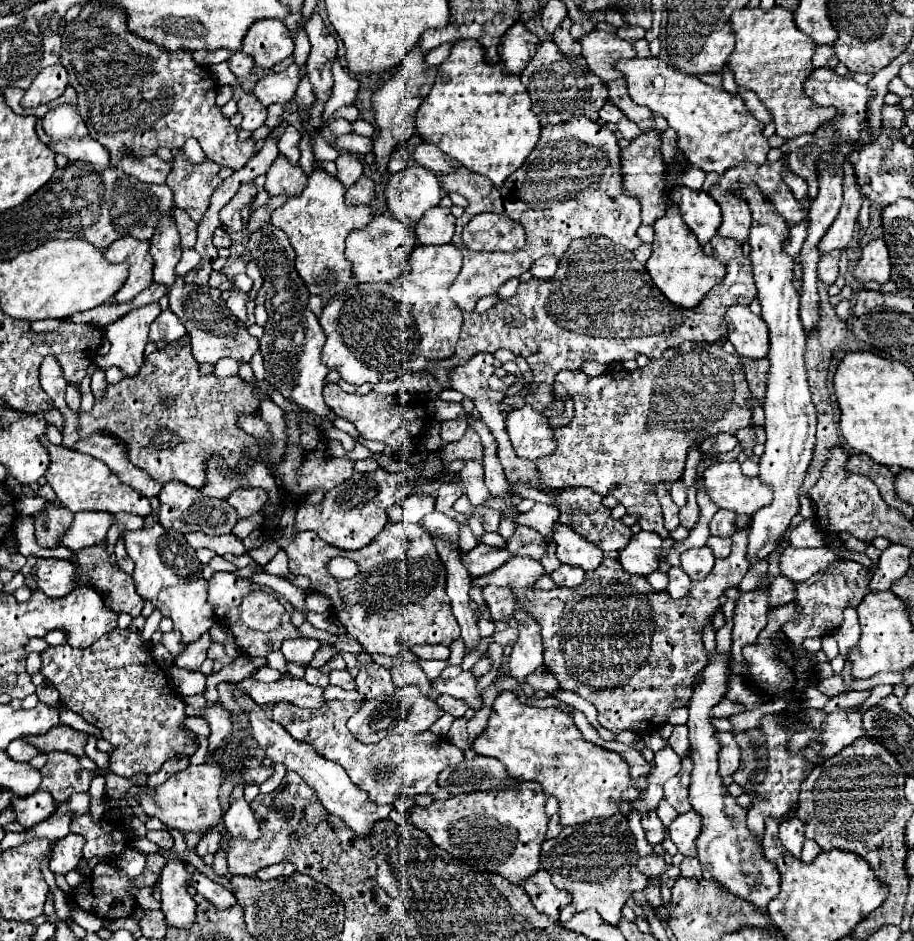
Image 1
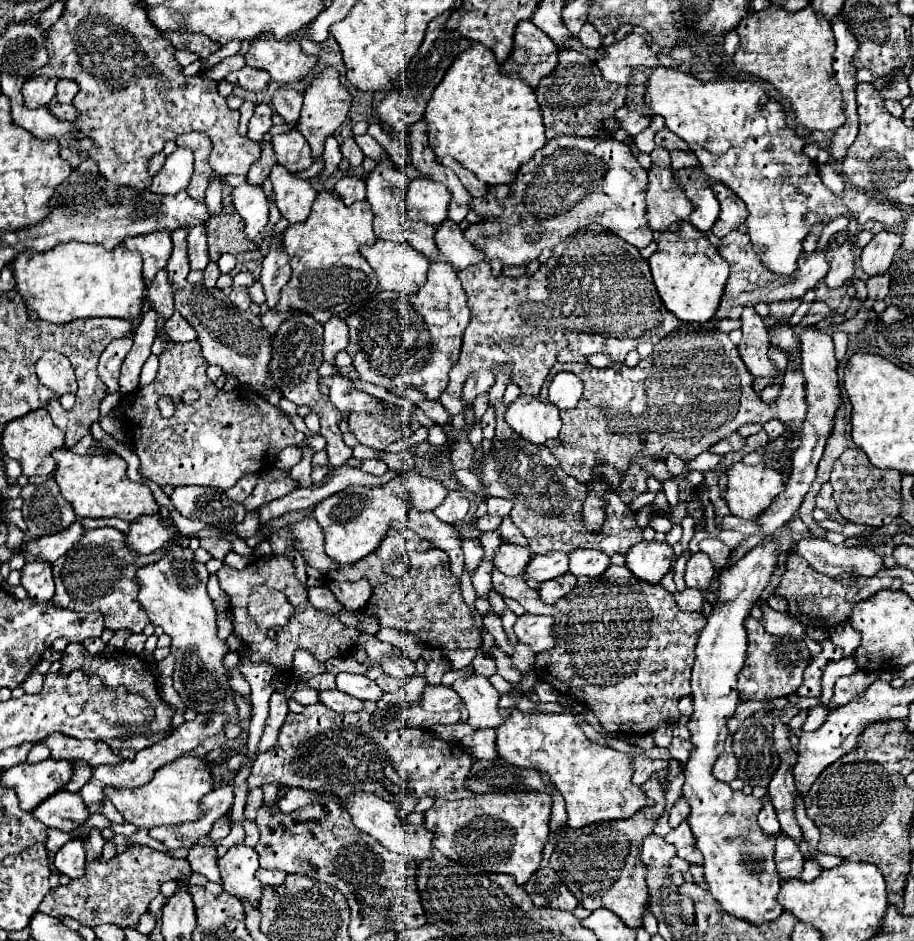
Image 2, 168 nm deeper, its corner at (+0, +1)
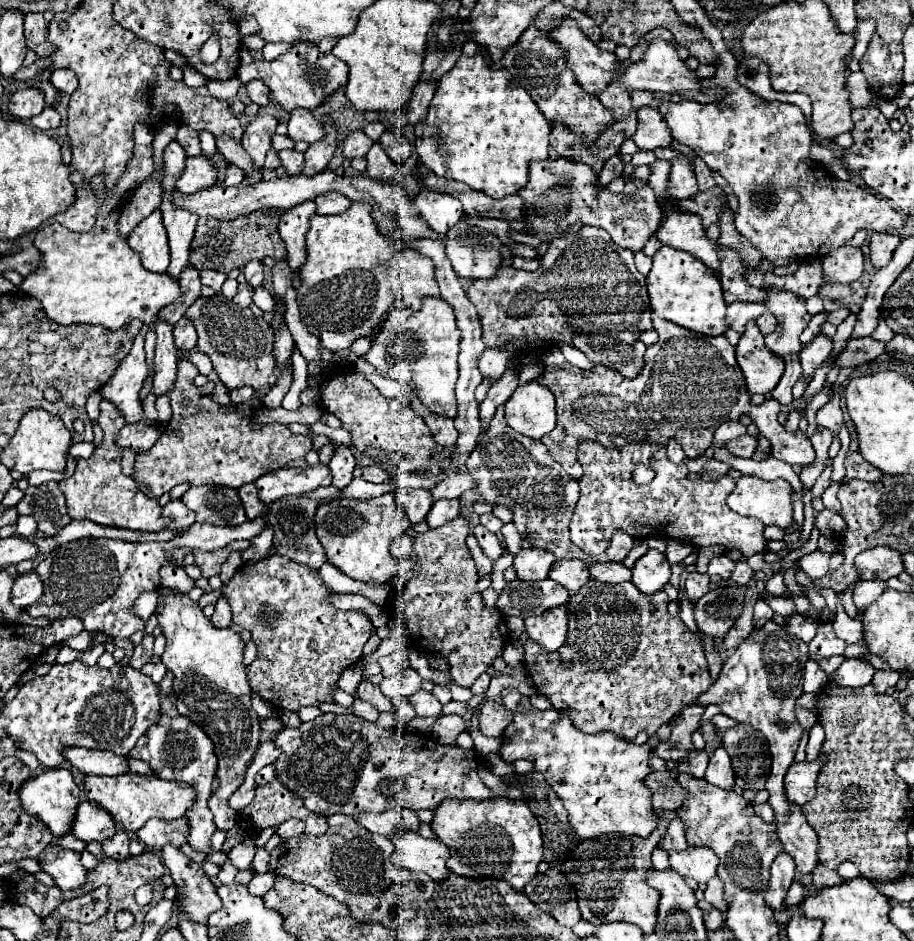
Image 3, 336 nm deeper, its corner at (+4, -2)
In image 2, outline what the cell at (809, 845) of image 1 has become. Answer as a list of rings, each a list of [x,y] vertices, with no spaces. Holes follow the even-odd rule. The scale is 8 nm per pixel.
[[[807,858],[805,860],[805,866],[803,866],[803,872],[801,872],[801,880],[805,880],[805,882],[811,882],[811,880],[815,880],[819,874],[823,872],[823,868],[813,860],[813,858]]]

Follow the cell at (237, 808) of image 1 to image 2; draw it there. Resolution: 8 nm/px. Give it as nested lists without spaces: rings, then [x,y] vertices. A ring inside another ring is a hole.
[[[243,844],[231,846],[227,854],[219,858],[223,890],[237,898],[247,898],[257,908],[257,900],[263,888],[263,884],[259,884],[255,878],[257,868],[259,856],[252,847]]]

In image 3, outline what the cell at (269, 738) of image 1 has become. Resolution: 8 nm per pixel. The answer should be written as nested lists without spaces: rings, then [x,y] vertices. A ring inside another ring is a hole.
[[[413,831],[401,833],[397,839],[391,839],[395,845],[393,863],[409,871],[427,873],[435,883],[449,877],[447,859],[449,849],[441,841],[429,841]]]

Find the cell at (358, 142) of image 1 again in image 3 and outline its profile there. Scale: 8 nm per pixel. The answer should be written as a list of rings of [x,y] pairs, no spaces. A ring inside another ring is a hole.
[[[375,143],[367,155],[367,161],[369,161],[369,169],[367,169],[367,175],[373,177],[373,179],[381,179],[381,181],[387,181],[395,175],[397,171],[397,165],[389,159],[389,155],[383,151],[383,147],[379,143]]]

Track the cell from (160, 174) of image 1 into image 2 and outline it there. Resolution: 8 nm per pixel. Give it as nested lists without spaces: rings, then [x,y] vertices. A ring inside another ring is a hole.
[[[177,148],[165,158],[163,168],[151,178],[149,190],[155,194],[177,194],[187,188],[193,174],[193,152]]]

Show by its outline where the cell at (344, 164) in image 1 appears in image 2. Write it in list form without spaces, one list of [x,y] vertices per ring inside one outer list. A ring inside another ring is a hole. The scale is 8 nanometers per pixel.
[[[349,138],[341,144],[341,154],[343,154],[345,160],[349,160],[351,168],[357,168],[363,162],[363,152],[361,152],[361,148],[357,148],[353,138]]]

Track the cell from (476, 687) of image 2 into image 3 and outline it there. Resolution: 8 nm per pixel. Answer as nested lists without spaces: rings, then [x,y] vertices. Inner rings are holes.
[[[487,701],[481,707],[479,729],[485,737],[501,737],[507,725],[513,721],[513,711],[495,701]]]

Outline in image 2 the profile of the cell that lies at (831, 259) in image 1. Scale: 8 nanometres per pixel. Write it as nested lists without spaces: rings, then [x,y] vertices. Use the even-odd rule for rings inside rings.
[[[845,242],[841,246],[831,246],[827,250],[827,260],[829,260],[829,272],[823,278],[823,282],[829,288],[837,288],[843,286],[849,278],[853,278],[853,262],[855,262],[855,254],[853,254],[853,246],[851,242]]]

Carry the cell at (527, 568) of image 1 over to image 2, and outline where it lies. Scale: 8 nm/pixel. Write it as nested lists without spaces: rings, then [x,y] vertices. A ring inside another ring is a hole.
[[[549,552],[543,556],[533,556],[525,566],[523,576],[533,578],[537,582],[545,582],[565,574],[567,568],[567,554],[565,552]]]

